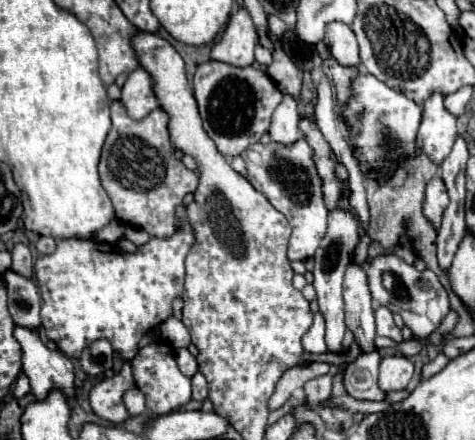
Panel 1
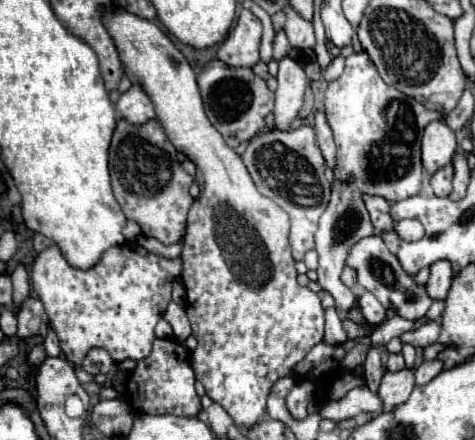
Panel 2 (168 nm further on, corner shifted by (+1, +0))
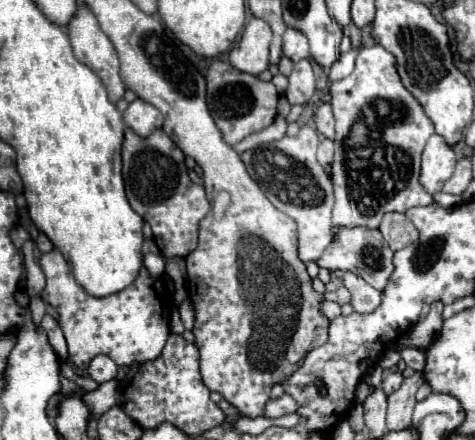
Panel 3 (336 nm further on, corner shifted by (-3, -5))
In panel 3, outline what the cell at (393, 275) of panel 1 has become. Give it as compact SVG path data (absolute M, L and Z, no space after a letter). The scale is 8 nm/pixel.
M340 228L336 232L332 244L324 250L322 258L318 260L318 266L328 268L328 270L354 272L354 274L362 276L376 290L384 290L390 274L394 272L392 256L394 256L394 252L388 248L388 242L380 236L378 228Z

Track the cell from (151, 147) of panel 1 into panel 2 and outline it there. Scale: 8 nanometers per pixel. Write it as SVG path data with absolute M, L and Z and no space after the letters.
M126 119L118 121L114 135L112 135L112 143L110 143L110 177L112 177L114 197L120 203L126 219L136 221L146 237L154 237L164 245L172 245L184 235L186 213L188 213L190 205L194 203L194 199L188 195L188 189L194 183L194 177L182 169L182 165L176 157L174 145L168 141L162 125L156 119L152 119L140 127L128 123Z

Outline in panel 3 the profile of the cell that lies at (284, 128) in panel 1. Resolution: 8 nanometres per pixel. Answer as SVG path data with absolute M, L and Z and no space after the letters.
M300 60L294 64L294 70L288 78L286 98L290 104L306 104L316 92L316 78L308 60Z

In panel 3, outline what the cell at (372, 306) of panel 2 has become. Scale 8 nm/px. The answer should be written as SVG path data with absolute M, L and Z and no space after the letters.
M344 272L342 274L342 284L350 290L350 294L352 294L350 304L354 306L356 312L362 312L362 314L372 312L380 304L382 294L378 290L374 290L370 284L366 284L360 276L356 276L352 272Z

